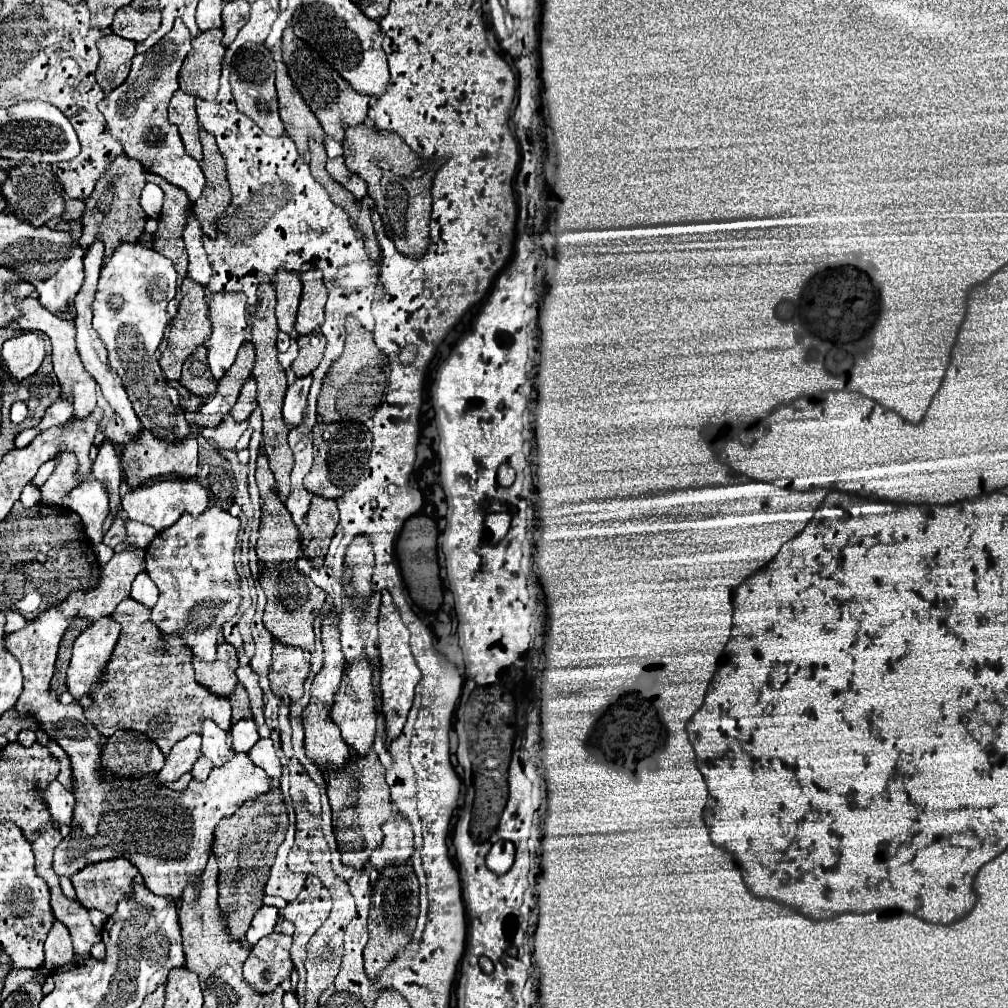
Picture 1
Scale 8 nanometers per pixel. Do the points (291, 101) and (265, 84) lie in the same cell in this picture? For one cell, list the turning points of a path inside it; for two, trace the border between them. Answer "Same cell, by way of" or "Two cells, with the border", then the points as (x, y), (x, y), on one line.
Two cells, with the border (273, 50), (273, 57), (276, 63), (275, 87), (277, 92), (278, 110), (281, 121), (283, 122), (285, 128), (284, 134)

